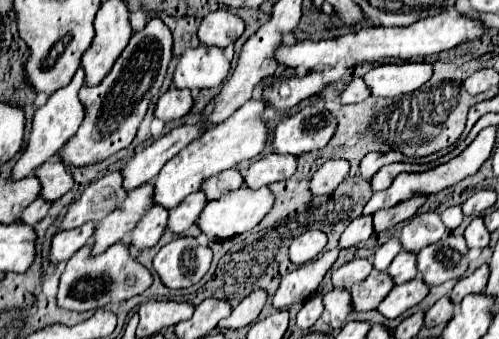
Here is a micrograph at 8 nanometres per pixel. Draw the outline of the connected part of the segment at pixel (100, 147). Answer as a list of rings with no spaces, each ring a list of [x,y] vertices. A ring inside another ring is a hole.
[[[152,18],[146,28],[142,32],[132,34],[130,44],[124,48],[124,52],[120,54],[120,58],[116,60],[114,68],[110,70],[110,74],[102,80],[100,86],[88,88],[82,86],[80,90],[80,102],[84,102],[84,122],[80,126],[80,130],[74,134],[74,138],[70,138],[62,148],[60,148],[60,160],[66,166],[90,166],[96,162],[106,160],[108,156],[116,154],[122,148],[128,148],[130,142],[136,136],[136,130],[150,106],[150,100],[160,92],[168,62],[172,58],[172,32],[168,30],[168,26],[160,20],[160,18]]]

